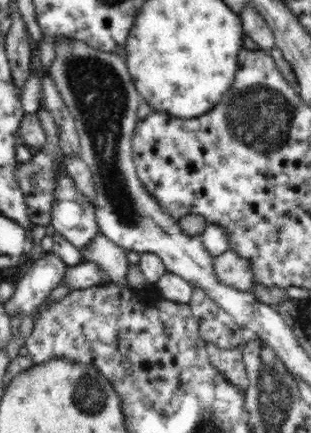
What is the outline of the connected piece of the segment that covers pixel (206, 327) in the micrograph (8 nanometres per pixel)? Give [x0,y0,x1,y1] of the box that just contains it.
[189,288,247,350]

